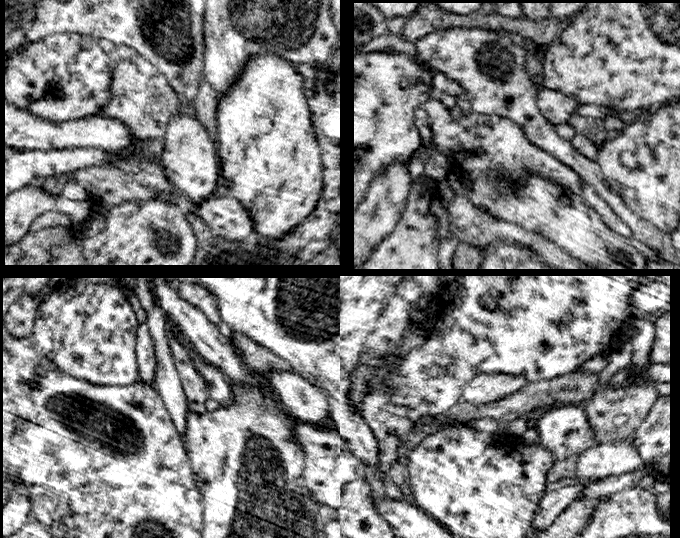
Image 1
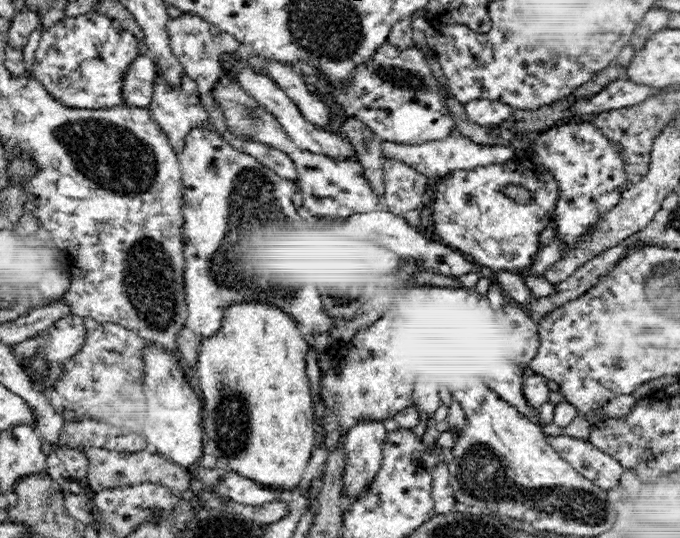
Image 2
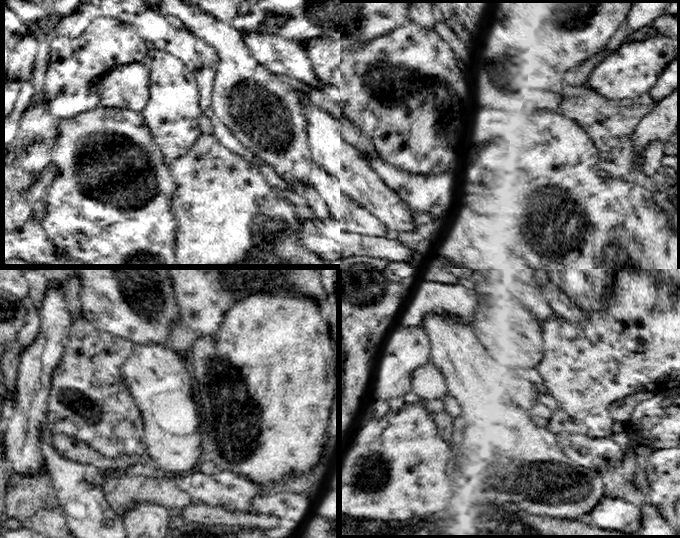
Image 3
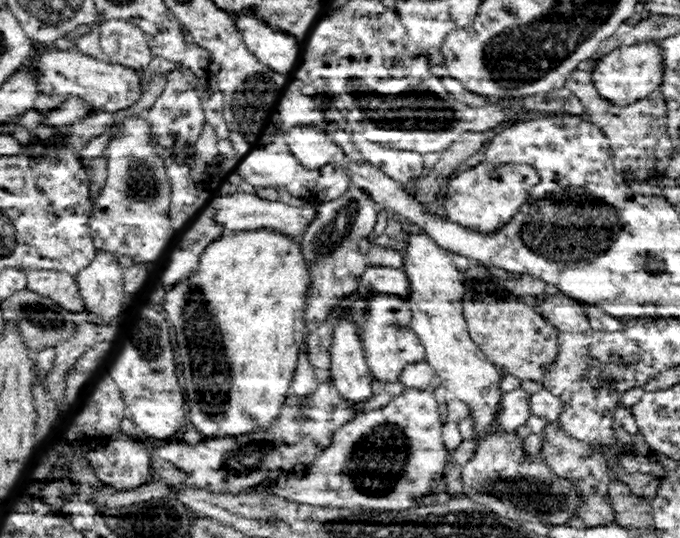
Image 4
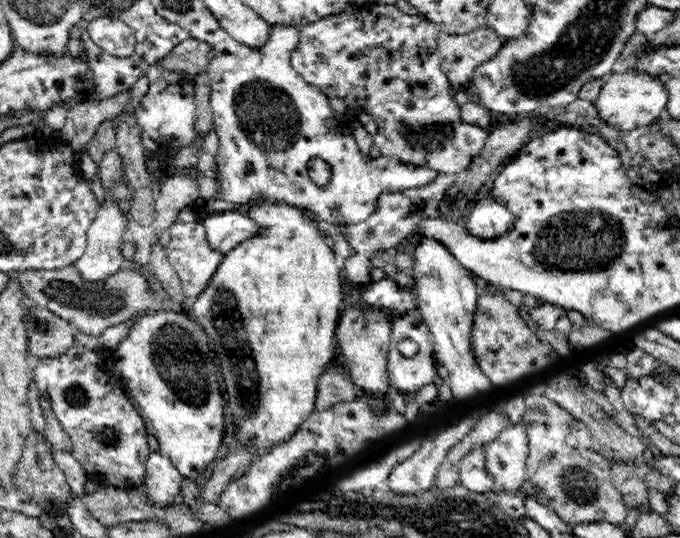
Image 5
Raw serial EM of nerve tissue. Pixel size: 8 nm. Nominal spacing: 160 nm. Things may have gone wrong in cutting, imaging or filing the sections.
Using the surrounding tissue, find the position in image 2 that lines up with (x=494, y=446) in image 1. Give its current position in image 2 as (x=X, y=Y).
(x=506, y=172)

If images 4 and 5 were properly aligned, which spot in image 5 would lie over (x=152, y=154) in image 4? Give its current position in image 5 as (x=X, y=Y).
(x=143, y=157)

